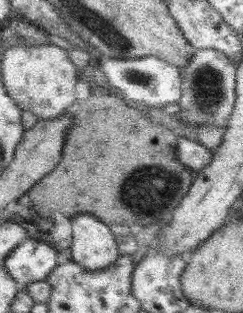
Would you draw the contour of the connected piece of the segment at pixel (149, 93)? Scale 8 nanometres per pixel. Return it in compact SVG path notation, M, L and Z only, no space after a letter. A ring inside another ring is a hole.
M100 56L100 65L107 75L110 85L119 89L125 97L141 102L150 107L167 107L174 105L181 100L183 76L181 68L175 64L167 63L155 56L139 59L117 59L108 56Z

